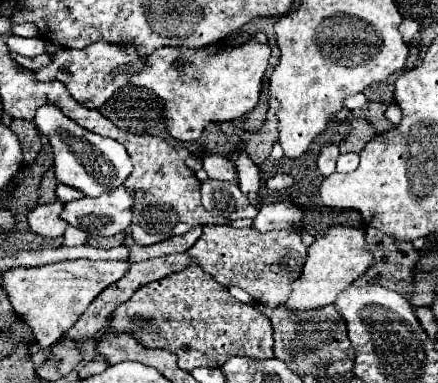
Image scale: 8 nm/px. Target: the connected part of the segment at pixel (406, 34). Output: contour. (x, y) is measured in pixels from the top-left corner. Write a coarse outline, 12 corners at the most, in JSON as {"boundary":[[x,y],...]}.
{"boundary":[[405,18],[399,26],[405,44],[417,36],[419,24]]}

